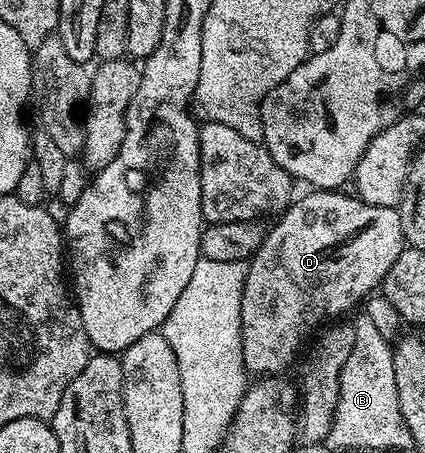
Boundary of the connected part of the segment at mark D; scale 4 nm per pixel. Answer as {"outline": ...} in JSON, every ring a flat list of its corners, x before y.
{"outline":[[314,189,312,192,313,194,305,194,296,199,288,208,283,211,283,213,276,219,277,222,272,227,271,225,268,227,265,239,261,242,261,247,253,253,253,257,249,259,249,271,247,272,247,276,245,277,245,283,243,284,243,300,241,301,241,339,243,340,243,360,245,361,245,368,246,371,250,375,253,376,277,376,280,375,282,372,285,372,285,369,288,368,289,365,293,362,293,357,297,354,297,349,301,346,301,341,304,340,305,334,309,334,312,332,313,329,316,331,318,327,322,324,328,323,330,320,336,319,338,316,345,316,349,309,352,308,353,305,364,303,365,299,369,297,370,294,374,293,380,287,381,281,387,276,387,272,391,268,391,264,395,264,395,260,399,260,399,256,401,255,403,247,406,245,405,237,403,236,403,228,401,227,401,212,400,209,394,208,392,206,380,206,379,204,367,204,364,202,362,198,354,196,352,193,349,194,341,194,345,192,338,192,337,190,319,190]]}

